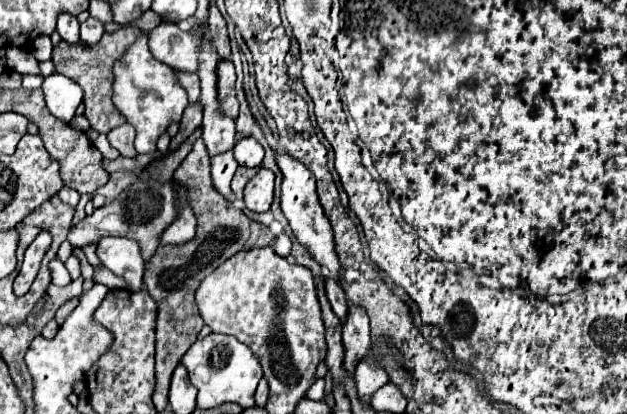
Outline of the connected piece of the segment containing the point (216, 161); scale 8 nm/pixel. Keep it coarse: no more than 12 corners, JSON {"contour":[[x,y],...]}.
{"contour":[[233,150],[212,157],[211,178],[230,196],[230,178],[238,168]]}

